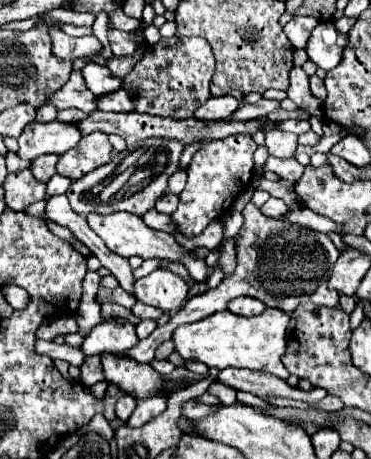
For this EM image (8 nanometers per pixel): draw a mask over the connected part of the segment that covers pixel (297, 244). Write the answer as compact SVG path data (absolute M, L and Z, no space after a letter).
M248 203L242 215L244 215L244 227L236 239L236 251L238 251L236 271L232 275L226 275L218 287L208 289L202 295L190 297L184 303L184 307L180 307L170 317L166 325L156 327L146 339L142 339L136 347L126 351L128 357L140 363L150 363L154 359L156 347L168 341L176 327L184 323L194 323L212 313L224 311L232 299L242 297L242 295L260 299L266 307L282 309L288 315L300 303L314 303L314 305L324 305L324 307L338 305L338 291L328 289L328 279L340 253L326 233L318 233L300 225L280 223L278 219L264 217L254 203Z

